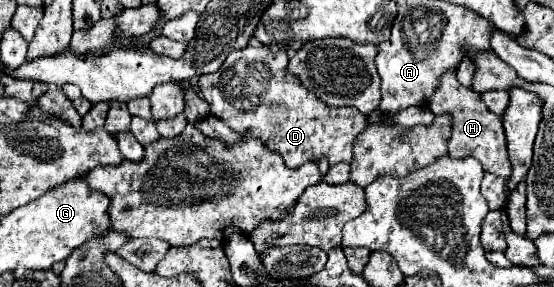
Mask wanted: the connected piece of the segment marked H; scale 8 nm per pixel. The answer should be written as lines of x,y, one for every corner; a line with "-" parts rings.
448,72
440,78
440,86
434,92
428,106
436,116
448,114
452,118
452,134
448,138
448,156
452,156
452,158
474,156
474,158
480,160
480,164
484,166
486,172
508,178
510,164
508,164
508,152
506,152
506,138
504,138
502,120
486,108
486,104
480,100
478,92
458,84
456,72

